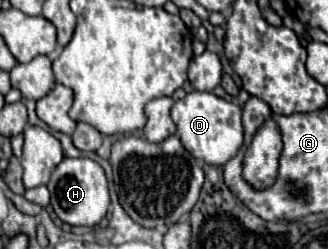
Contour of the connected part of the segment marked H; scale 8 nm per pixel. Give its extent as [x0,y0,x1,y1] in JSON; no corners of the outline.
[47,157,109,227]

